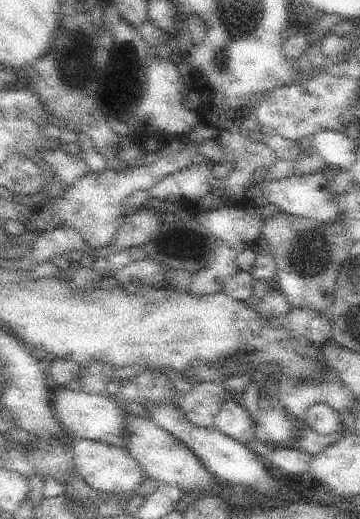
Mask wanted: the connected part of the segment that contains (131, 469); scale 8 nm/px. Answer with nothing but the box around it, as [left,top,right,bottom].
[72,439,147,495]

